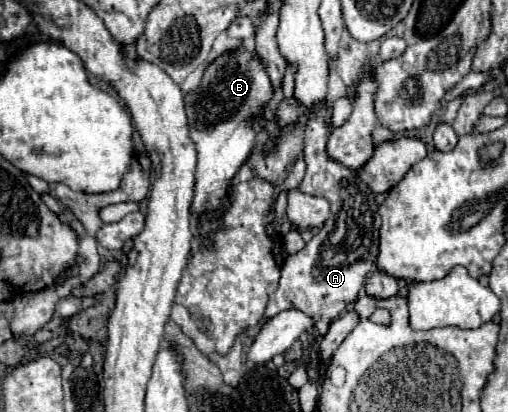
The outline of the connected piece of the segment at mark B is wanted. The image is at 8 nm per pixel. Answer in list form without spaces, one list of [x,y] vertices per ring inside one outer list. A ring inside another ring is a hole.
[[[237,47],[233,51],[217,55],[207,67],[201,77],[201,83],[197,91],[191,91],[185,95],[185,113],[187,113],[187,125],[189,125],[189,135],[195,143],[197,149],[197,173],[195,173],[195,197],[191,203],[191,213],[197,215],[197,241],[201,243],[203,249],[211,247],[211,237],[221,231],[223,225],[223,215],[217,211],[225,211],[231,201],[231,189],[233,189],[233,177],[239,171],[239,167],[249,159],[253,147],[255,147],[255,137],[257,131],[253,129],[253,121],[257,121],[263,115],[263,109],[269,105],[273,97],[273,85],[271,79],[265,71],[263,61],[257,57],[257,53],[251,53],[243,47]]]

